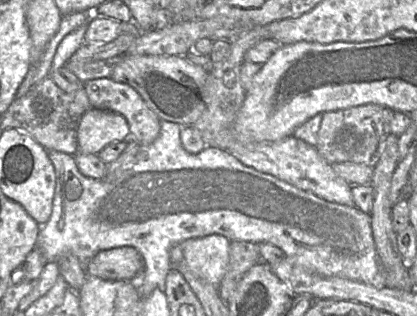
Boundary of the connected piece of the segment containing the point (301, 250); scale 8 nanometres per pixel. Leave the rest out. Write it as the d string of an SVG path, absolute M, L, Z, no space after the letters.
M161 119L160 125L158 138L149 145L132 139L129 129L127 147L115 161L107 164L106 174L101 179L83 175L74 155L47 150L54 166L56 185L50 219L40 227L35 247L46 263L57 262L65 254L72 254L86 263L103 250L131 246L143 259L142 278L137 282L137 288L141 298L145 298L157 288L165 291L166 276L172 268L170 250L173 246L191 238L222 235L231 242L277 246L288 258L315 274L344 277L376 288L387 287L369 214L354 205L326 201L270 174L259 172L218 148L206 146L198 154L190 154L182 146L180 134L183 127L180 124Z

